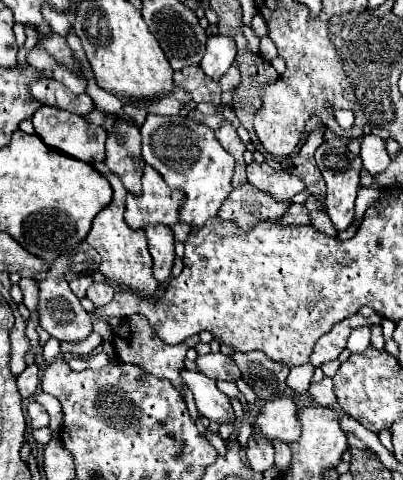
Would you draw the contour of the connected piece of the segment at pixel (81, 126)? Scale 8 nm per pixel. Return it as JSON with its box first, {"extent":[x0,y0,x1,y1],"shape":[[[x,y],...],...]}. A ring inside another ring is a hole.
{"extent":[33,105,107,163],"shape":[[[43,105],[41,109],[35,111],[33,115],[33,125],[35,125],[35,133],[53,149],[65,153],[65,155],[71,155],[79,161],[85,161],[85,163],[95,163],[95,161],[105,161],[105,139],[107,139],[107,133],[103,131],[103,127],[99,125],[93,125],[93,123],[87,123],[81,115],[73,115],[73,113],[67,113],[59,107],[47,107]]]}

